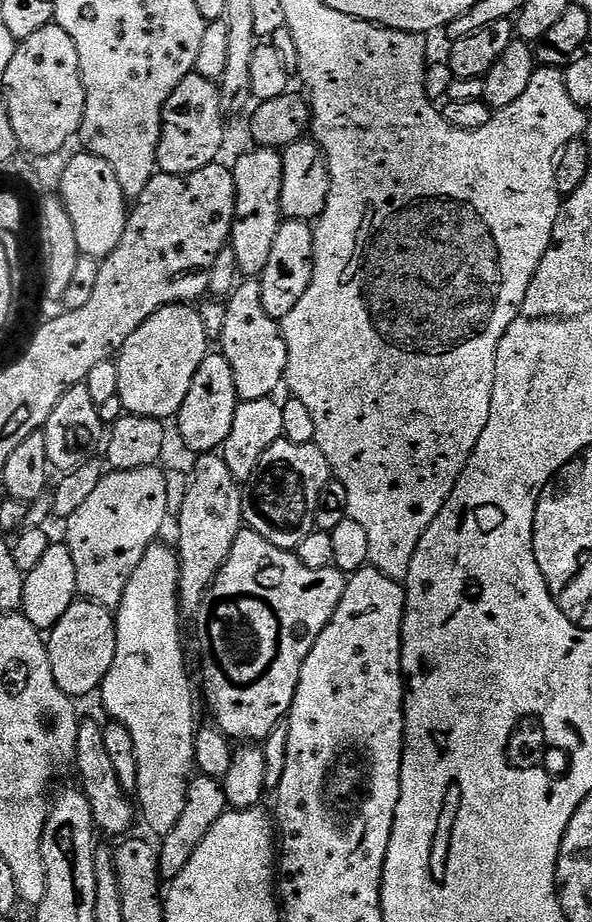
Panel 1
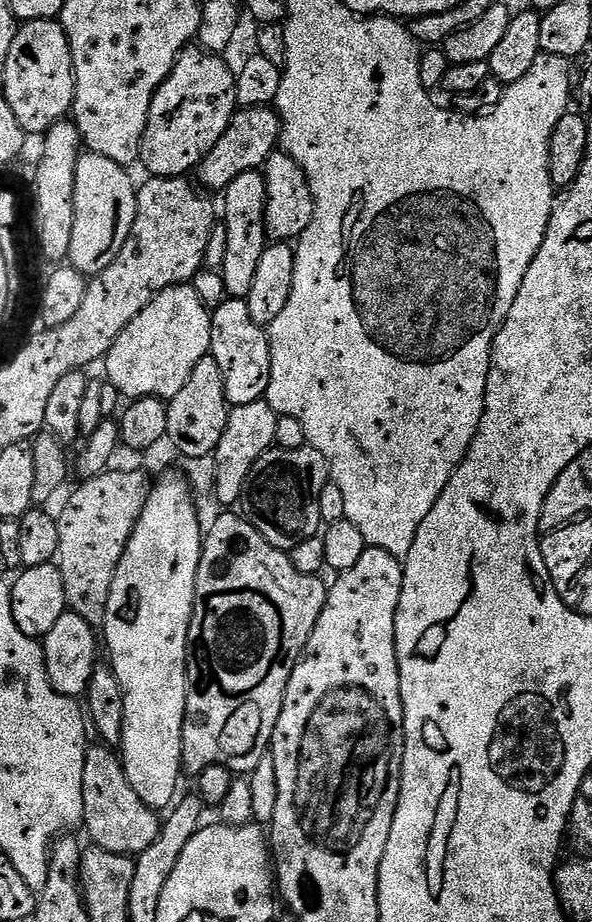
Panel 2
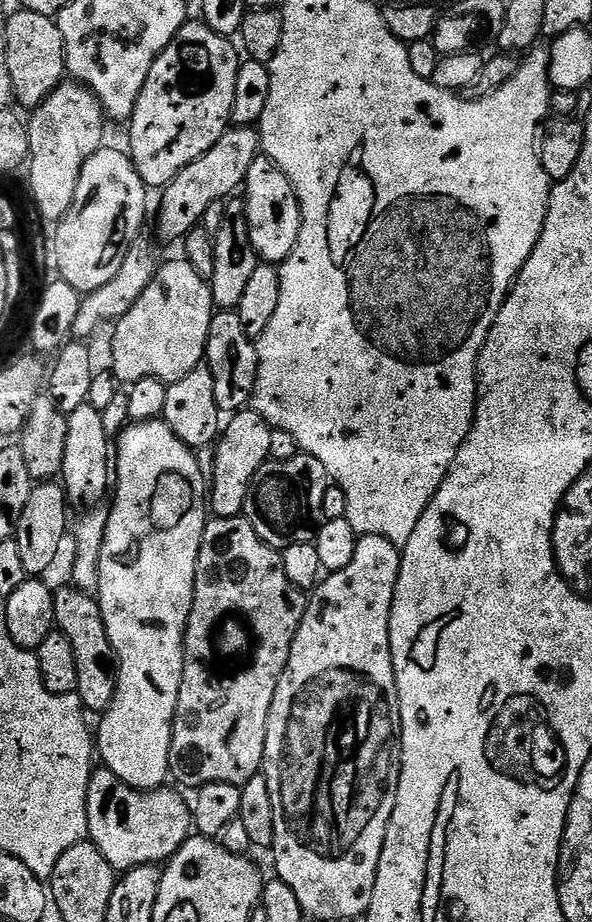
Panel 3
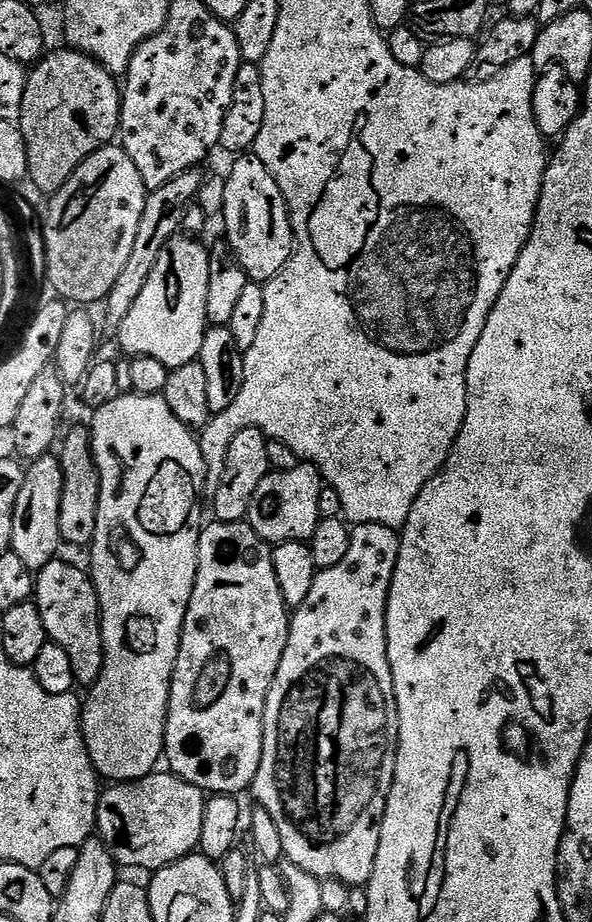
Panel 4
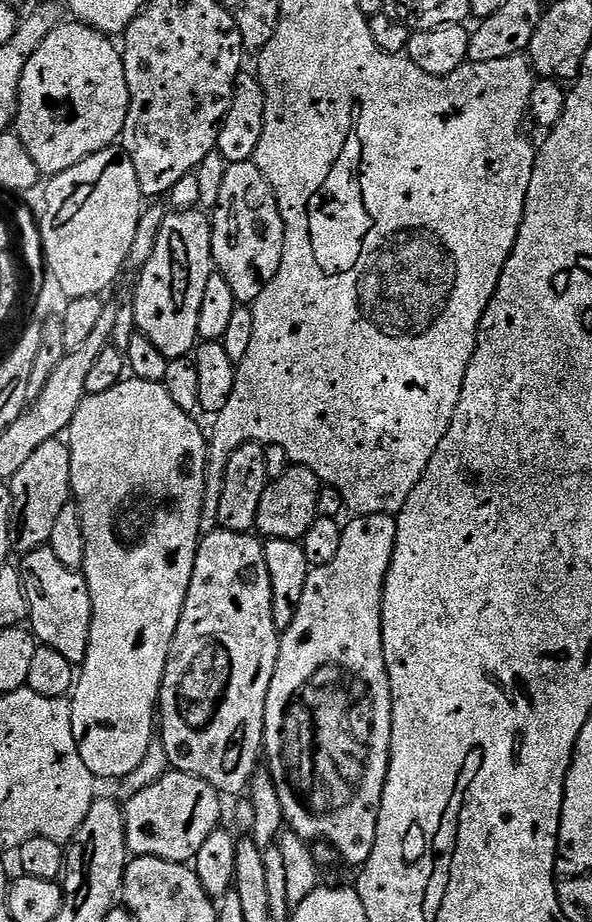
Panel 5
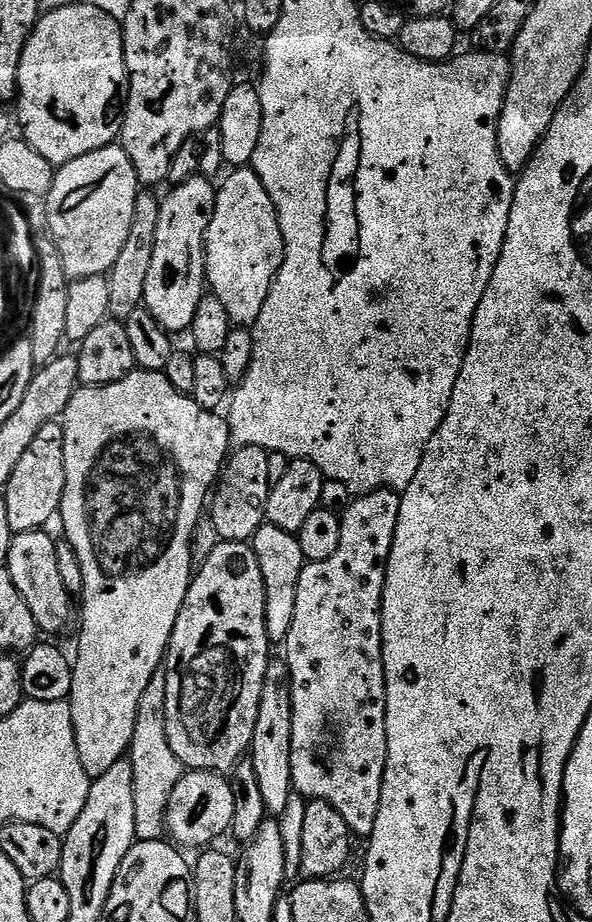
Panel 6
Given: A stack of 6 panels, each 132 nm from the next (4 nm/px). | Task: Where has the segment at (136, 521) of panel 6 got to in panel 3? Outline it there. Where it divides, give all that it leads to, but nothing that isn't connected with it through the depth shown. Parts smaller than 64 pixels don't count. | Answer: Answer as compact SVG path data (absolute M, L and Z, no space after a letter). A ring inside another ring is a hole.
M163 418L155 420L141 420L132 422L125 427L118 437L120 449L114 452L114 495L111 497L112 506L108 511L108 525L105 528L104 544L101 546L100 556L100 585L98 587L98 599L100 601L100 613L106 622L106 634L116 651L118 661L118 686L114 694L114 702L110 702L107 712L99 717L100 732L98 728L98 756L102 759L103 767L108 768L123 784L129 784L131 788L151 790L165 787L170 773L170 746L172 745L172 723L176 717L178 706L178 694L184 677L184 634L188 630L192 599L196 589L196 567L200 561L200 547L204 537L204 528L207 526L210 513L210 484L199 470L199 458L197 453L188 445L182 443L170 430L170 426Z

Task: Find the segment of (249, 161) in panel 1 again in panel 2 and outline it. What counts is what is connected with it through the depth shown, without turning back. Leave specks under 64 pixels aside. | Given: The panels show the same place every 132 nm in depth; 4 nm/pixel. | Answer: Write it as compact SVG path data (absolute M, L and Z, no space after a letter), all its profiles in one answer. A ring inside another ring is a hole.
M263 171L247 172L234 178L230 186L222 193L222 223L226 226L227 245L225 262L218 269L224 278L227 295L232 298L247 298L250 286L254 283L254 274L258 271L258 262L262 259L270 237L264 226L266 218L266 182Z

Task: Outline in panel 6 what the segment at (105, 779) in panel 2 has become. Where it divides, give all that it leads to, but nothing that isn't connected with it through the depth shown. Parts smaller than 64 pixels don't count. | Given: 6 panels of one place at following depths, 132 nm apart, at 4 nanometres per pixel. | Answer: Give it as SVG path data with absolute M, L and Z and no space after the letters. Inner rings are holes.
M188 770L183 773L181 780L174 786L173 793L170 794L166 832L181 849L204 850L215 845L212 843L223 832L225 835L231 829L233 818L234 790L231 779L219 772Z

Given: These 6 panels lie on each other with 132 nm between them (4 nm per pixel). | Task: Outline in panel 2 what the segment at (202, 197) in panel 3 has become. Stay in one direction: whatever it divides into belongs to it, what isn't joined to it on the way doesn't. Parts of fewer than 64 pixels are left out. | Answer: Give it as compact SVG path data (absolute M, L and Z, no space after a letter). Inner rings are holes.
M271 107L239 109L228 124L226 133L215 144L214 150L201 162L198 169L199 187L209 193L220 194L230 186L230 182L234 182L234 178L261 169L265 161L277 149L280 134L280 116L277 115L275 109Z

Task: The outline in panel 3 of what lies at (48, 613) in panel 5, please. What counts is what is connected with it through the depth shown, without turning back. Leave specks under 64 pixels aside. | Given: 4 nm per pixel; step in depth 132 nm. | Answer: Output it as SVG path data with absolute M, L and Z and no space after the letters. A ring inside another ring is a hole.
M75 586L57 591L54 595L55 627L67 637L74 646L76 669L78 670L78 686L76 692L85 709L92 714L107 712L110 702L114 702L114 694L118 686L118 661L116 651L106 634L106 622L100 613L100 601Z

